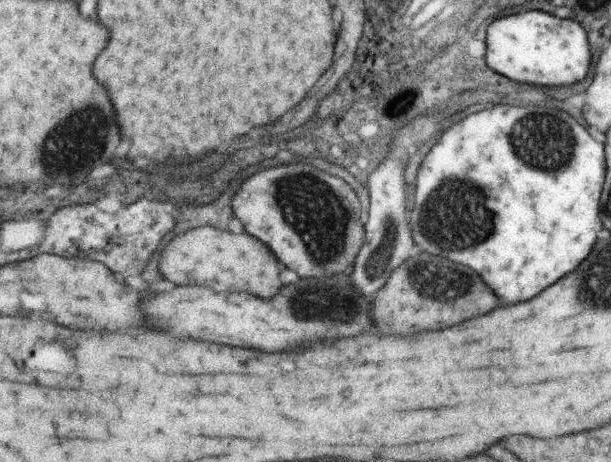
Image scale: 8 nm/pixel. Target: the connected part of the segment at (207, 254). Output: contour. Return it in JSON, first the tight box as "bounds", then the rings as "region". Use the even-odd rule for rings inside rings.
{"bounds":[158,227,284,300],"region":[[[195,227],[184,234],[180,233],[169,242],[162,252],[158,267],[163,278],[171,280],[176,285],[184,287],[197,285],[215,289],[217,293],[241,291],[269,300],[284,286],[280,279],[278,262],[279,260],[268,245],[248,233],[239,235],[230,230],[215,227]]]}

